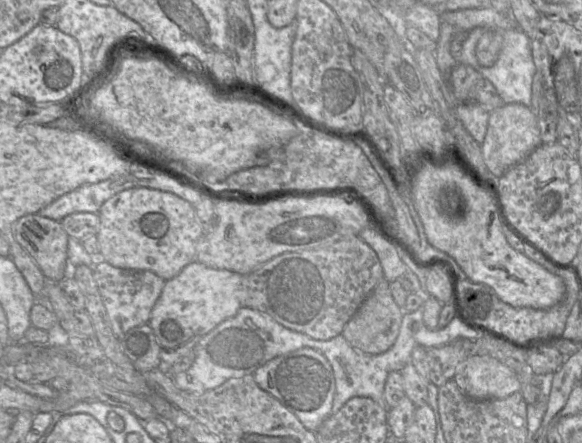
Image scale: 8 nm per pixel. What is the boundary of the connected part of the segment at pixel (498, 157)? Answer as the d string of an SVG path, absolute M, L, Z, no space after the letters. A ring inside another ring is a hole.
M504 104L489 115L486 135L481 146L484 162L495 179L510 167L526 159L542 144L538 119L530 108L522 104Z

